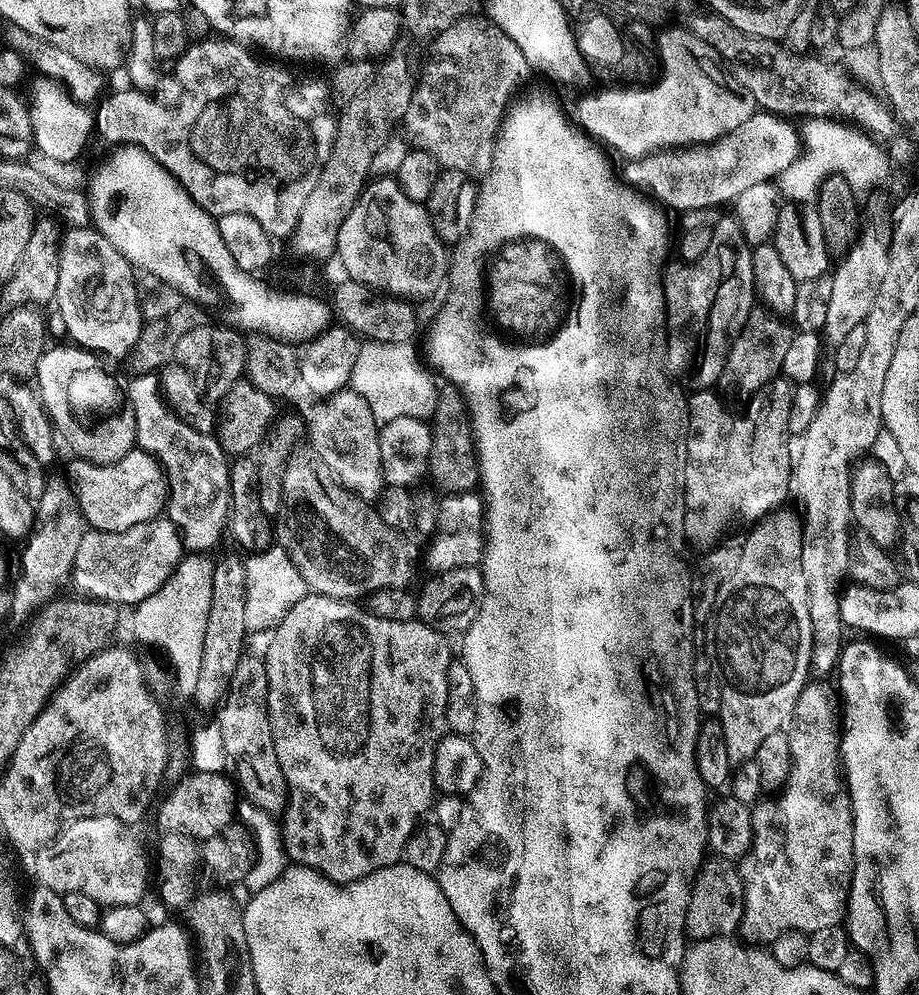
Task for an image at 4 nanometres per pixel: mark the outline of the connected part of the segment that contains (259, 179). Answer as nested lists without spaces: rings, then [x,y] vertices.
[[[200,38],[197,40],[200,40],[197,42],[197,44],[194,44],[194,42],[189,43],[187,45],[187,48],[177,59],[174,61],[174,63],[171,65],[172,73],[165,75],[163,79],[161,79],[160,83],[157,85],[155,89],[153,89],[151,92],[142,92],[137,88],[130,88],[126,90],[125,92],[114,92],[109,91],[107,95],[103,97],[95,105],[94,108],[94,132],[95,135],[100,135],[102,139],[105,140],[106,143],[112,144],[111,146],[135,146],[140,148],[143,152],[150,153],[155,160],[164,167],[165,170],[167,170],[174,179],[176,179],[181,188],[184,189],[185,192],[187,192],[189,199],[192,200],[193,205],[195,205],[197,208],[200,209],[201,212],[213,217],[213,218],[219,218],[222,216],[225,216],[226,214],[248,214],[250,218],[254,218],[254,222],[258,222],[258,226],[262,226],[262,230],[266,232],[266,234],[271,238],[277,238],[277,236],[285,236],[285,238],[291,237],[293,233],[296,231],[296,223],[298,222],[298,218],[302,214],[302,206],[306,206],[306,198],[310,198],[310,190],[314,190],[314,186],[318,182],[318,178],[322,174],[322,170],[324,169],[325,162],[328,161],[330,158],[330,150],[332,149],[332,143],[334,142],[334,138],[336,137],[336,121],[337,117],[334,115],[334,108],[332,112],[332,100],[330,97],[328,97],[328,94],[330,95],[330,84],[329,81],[326,79],[319,80],[316,76],[295,76],[294,73],[291,72],[288,67],[285,66],[283,63],[280,62],[269,62],[267,59],[259,60],[256,56],[251,56],[249,49],[245,47],[245,45],[237,44],[235,40],[229,40],[227,38],[212,38],[216,40],[204,40],[208,38]]]

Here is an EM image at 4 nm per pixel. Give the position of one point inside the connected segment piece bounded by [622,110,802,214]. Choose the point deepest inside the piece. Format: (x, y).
(699, 177)

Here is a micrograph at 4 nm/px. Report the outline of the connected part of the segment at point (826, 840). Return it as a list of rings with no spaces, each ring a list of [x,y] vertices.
[[[820,700],[806,704],[799,709],[791,725],[793,728],[787,733],[792,770],[781,793],[780,805],[773,812],[757,811],[753,815],[752,848],[738,864],[740,876],[744,879],[744,922],[739,935],[745,941],[760,946],[771,945],[787,932],[811,934],[814,930],[826,930],[826,926],[840,924],[845,919],[848,906],[848,890],[856,859],[852,846],[852,807],[842,791],[838,736],[835,731],[832,733],[827,706]]]

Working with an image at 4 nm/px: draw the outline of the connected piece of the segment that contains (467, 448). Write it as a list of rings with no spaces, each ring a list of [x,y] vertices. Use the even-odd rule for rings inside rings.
[[[447,382],[439,385],[436,393],[436,409],[430,417],[432,429],[432,454],[428,463],[428,476],[438,487],[441,493],[470,492],[480,484],[480,459],[476,457],[476,442],[472,434],[472,425],[468,415],[468,404],[464,395],[457,390],[456,385]]]

